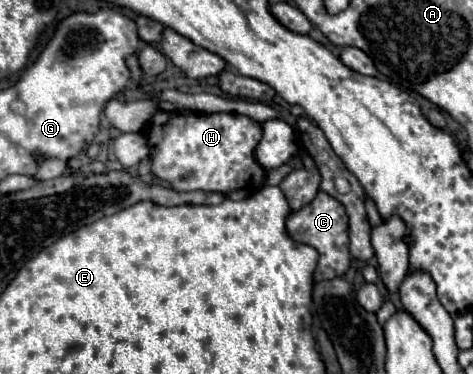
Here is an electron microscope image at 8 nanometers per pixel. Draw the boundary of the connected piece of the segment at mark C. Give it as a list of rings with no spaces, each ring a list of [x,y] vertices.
[[[319,191],[319,195],[305,205],[303,209],[291,213],[287,217],[287,231],[297,243],[311,245],[319,253],[319,261],[315,267],[315,281],[325,281],[333,277],[343,276],[350,268],[352,257],[349,251],[349,223],[345,207],[333,199],[331,195]]]

